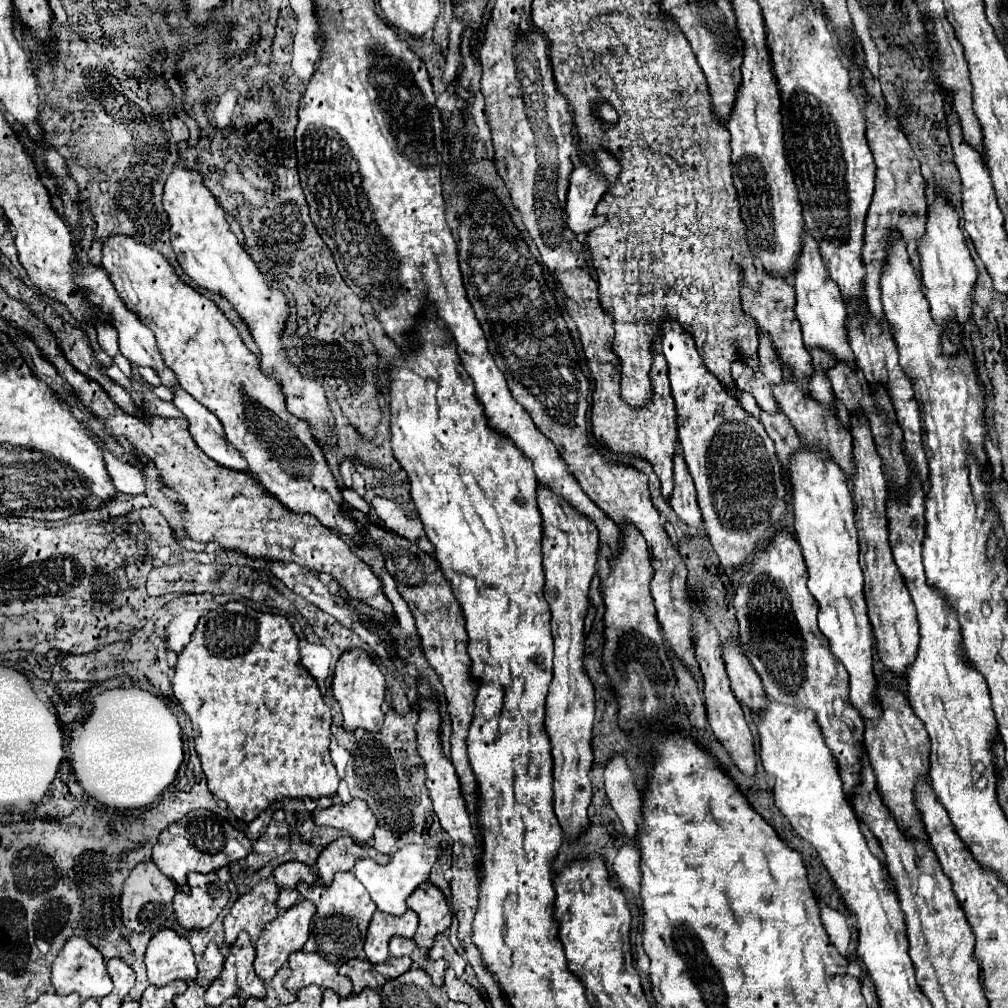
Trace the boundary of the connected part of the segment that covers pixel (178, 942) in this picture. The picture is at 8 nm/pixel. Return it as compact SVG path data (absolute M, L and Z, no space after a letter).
M159 930L145 952L147 978L153 986L167 986L173 980L191 982L197 976L195 956L187 938L173 930Z

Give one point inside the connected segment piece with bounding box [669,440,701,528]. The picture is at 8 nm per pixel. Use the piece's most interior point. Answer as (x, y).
(683, 501)

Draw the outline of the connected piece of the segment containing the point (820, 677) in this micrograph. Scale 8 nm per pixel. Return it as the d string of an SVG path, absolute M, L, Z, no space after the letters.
M787 528L777 530L773 534L771 542L753 556L751 566L741 576L733 606L737 610L739 642L741 642L743 654L749 658L749 662L761 676L765 694L775 702L791 704L797 708L811 708L815 712L815 722L819 724L825 744L831 748L831 754L835 756L835 760L839 764L843 788L845 788L845 794L849 796L861 776L859 742L863 740L865 724L863 724L863 718L859 716L859 710L853 708L853 704L847 696L849 694L847 670L843 668L843 664L839 664L835 654L829 650L827 638L819 632L819 626L817 626L819 606L815 604L815 598L807 590L807 568L805 568L805 560L803 560L799 542L793 532L789 532Z

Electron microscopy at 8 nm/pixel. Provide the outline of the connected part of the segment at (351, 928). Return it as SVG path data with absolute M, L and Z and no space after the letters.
M339 872L333 880L331 886L309 886L309 884L299 884L299 894L307 898L309 902L315 904L317 912L311 920L311 932L309 940L305 944L305 952L319 952L327 962L335 964L345 964L347 960L353 958L365 958L363 944L367 936L367 926L377 910L375 904L369 900L369 894L365 892L365 886L351 874L351 872Z

